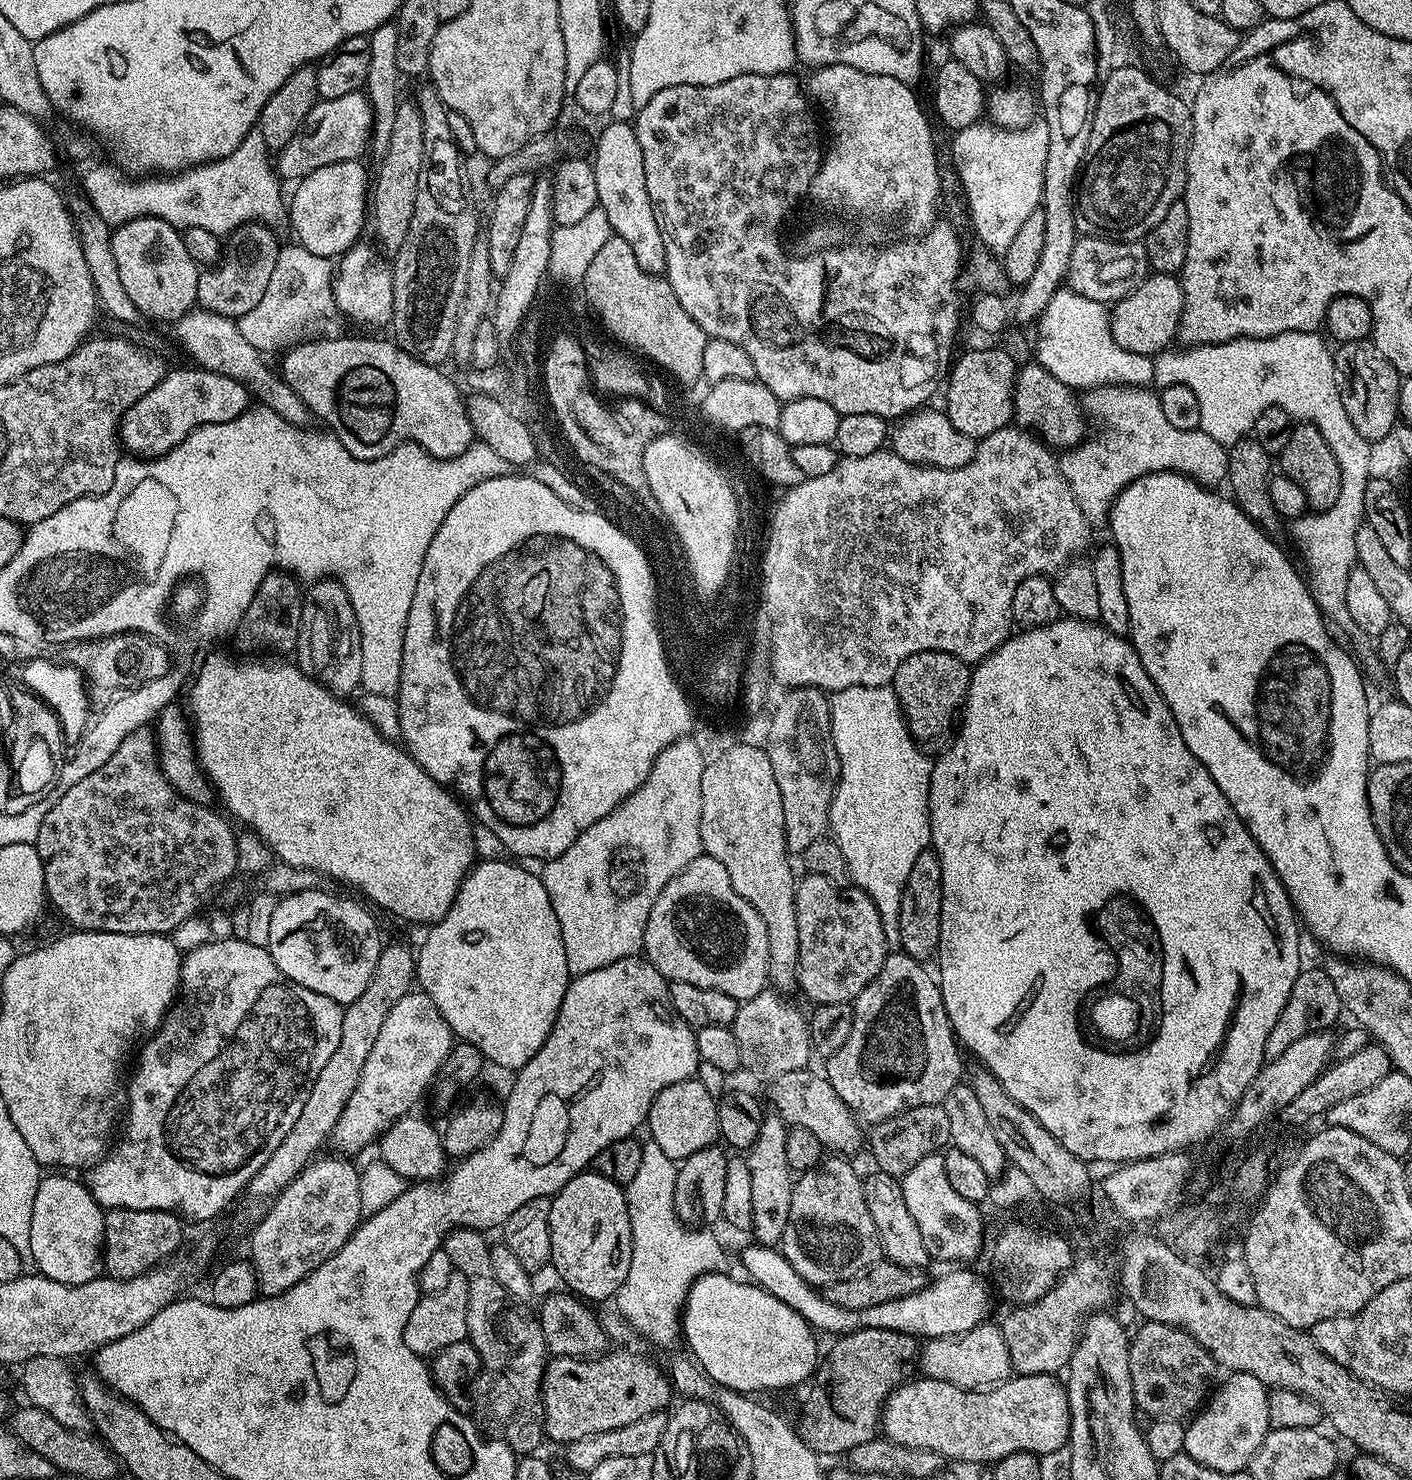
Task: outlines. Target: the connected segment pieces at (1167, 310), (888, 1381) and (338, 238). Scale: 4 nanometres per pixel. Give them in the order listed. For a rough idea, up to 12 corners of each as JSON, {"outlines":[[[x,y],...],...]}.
{"outlines":[[[1149,274],[1110,308],[1118,346],[1157,357],[1177,339],[1179,279]],[[860,1328],[814,1373],[798,1423],[821,1458],[877,1439],[917,1337]],[[314,169],[290,196],[295,239],[339,258],[361,239],[370,172]]]}

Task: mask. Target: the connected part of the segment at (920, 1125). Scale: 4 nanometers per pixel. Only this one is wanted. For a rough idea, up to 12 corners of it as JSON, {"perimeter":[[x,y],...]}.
{"perimeter":[[943,1104],[871,1125],[875,1167],[903,1178],[951,1142]]}

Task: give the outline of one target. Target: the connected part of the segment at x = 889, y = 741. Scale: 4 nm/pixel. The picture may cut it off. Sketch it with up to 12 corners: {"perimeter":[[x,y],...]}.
{"perimeter":[[891,686],[831,693],[830,836],[900,948],[933,761]]}

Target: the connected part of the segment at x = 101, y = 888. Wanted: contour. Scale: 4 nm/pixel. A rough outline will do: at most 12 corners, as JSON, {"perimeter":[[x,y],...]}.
{"perimeter":[[148,726],[62,792],[35,846],[81,932],[172,934],[237,833]]}

